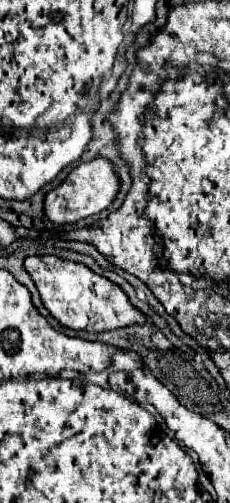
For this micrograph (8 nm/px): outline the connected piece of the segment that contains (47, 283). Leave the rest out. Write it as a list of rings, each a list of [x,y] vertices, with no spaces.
[[[27,257],[25,269],[29,271],[31,279],[35,281],[43,305],[49,313],[65,327],[75,331],[111,331],[127,325],[143,325],[145,315],[131,305],[125,291],[91,271],[89,267],[73,261],[63,261],[59,257]]]

